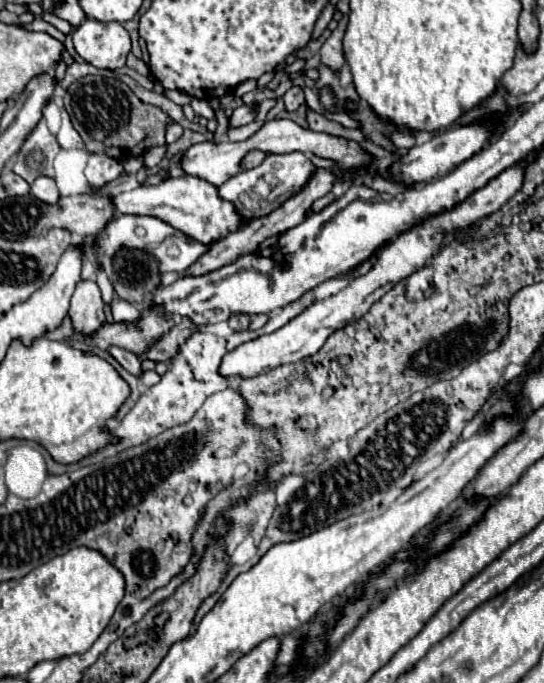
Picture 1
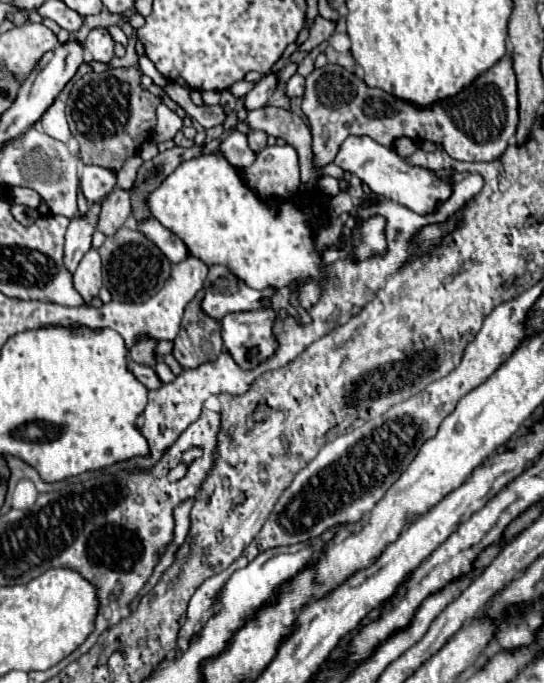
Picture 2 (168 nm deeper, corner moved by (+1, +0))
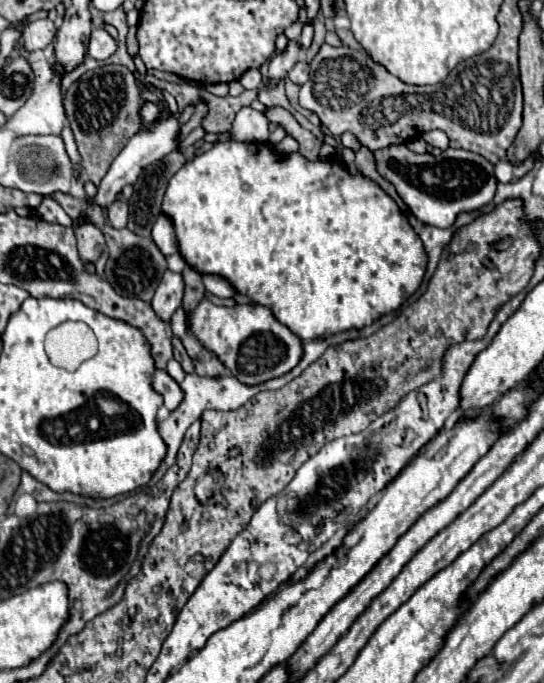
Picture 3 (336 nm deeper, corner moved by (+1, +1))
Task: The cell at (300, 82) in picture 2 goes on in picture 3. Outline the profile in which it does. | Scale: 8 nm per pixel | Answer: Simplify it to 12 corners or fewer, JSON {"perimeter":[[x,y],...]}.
{"perimeter":[[305,60],[297,62],[289,72],[289,80],[305,84],[309,66]]}

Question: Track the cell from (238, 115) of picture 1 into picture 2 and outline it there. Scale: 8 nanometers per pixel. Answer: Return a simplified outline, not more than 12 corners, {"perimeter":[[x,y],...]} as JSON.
{"perimeter":[[269,73],[245,95],[249,111],[265,107],[279,85]]}

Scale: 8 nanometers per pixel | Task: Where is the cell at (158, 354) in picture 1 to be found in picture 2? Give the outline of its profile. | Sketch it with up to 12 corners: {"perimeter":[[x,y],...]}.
{"perimeter":[[209,269],[203,289],[189,301],[175,337],[183,369],[215,361],[223,351],[221,325],[201,313],[205,289],[229,271]]}

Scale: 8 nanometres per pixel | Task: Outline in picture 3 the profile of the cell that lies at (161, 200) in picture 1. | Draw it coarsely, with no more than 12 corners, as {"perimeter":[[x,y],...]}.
{"perimeter":[[221,142],[163,196],[179,250],[301,340],[421,284],[339,162]]}

